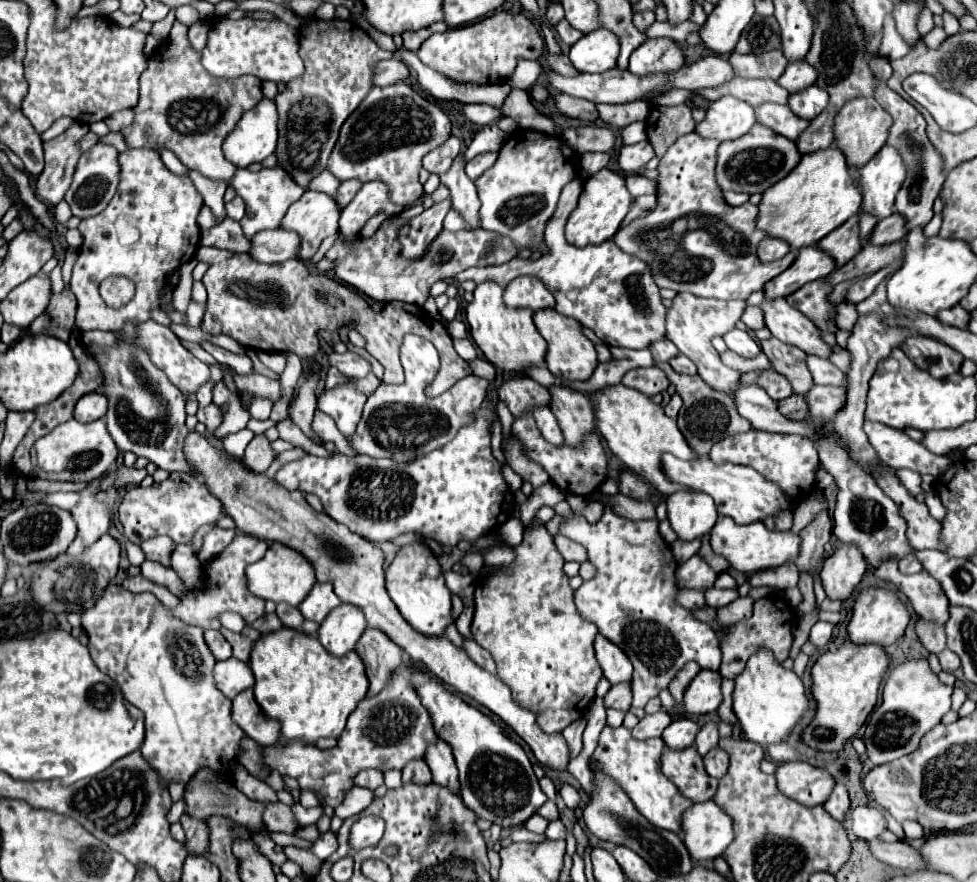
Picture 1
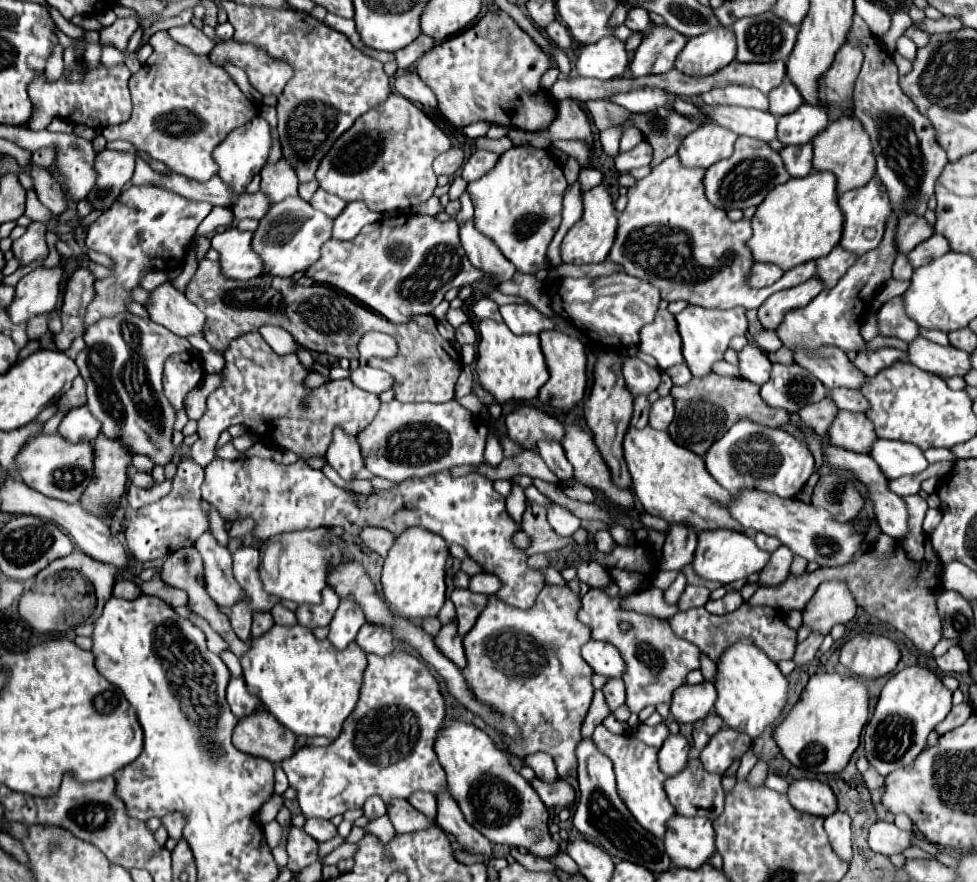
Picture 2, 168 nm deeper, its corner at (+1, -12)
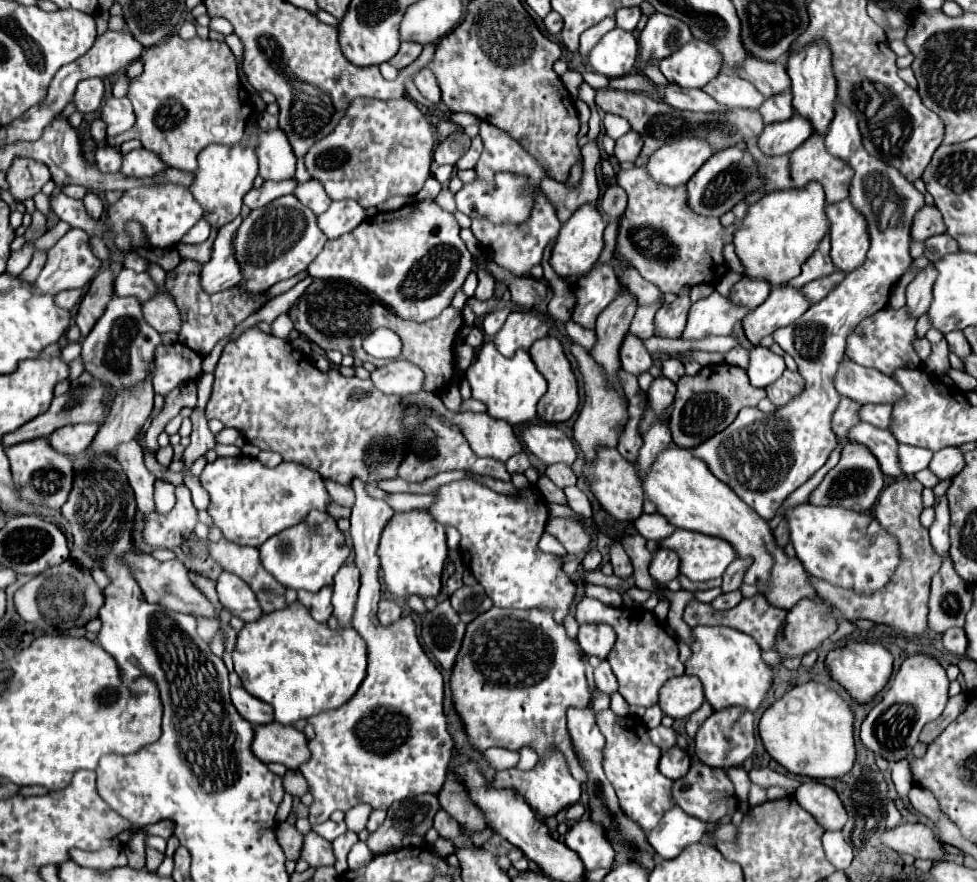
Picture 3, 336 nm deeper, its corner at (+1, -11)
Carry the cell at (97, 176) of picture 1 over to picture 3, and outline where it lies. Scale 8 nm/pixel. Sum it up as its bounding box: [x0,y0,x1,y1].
[121,149,169,179]

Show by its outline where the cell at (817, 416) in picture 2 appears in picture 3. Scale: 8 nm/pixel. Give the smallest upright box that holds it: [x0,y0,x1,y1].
[833,397,861,441]

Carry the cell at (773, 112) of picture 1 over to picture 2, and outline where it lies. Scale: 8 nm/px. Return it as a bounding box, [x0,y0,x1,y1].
[701,106,777,142]

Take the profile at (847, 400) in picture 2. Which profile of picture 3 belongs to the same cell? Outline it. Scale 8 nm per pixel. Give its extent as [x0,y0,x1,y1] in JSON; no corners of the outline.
[861,405,891,429]

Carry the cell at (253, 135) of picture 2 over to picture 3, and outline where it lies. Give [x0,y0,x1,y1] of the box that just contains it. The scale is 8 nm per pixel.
[189,127,259,229]

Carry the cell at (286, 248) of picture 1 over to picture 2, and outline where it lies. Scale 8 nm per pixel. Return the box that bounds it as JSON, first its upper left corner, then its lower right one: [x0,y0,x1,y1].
[211,226,265,280]

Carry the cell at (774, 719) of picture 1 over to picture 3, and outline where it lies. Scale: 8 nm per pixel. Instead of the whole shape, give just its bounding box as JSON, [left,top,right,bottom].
[685,625,773,711]

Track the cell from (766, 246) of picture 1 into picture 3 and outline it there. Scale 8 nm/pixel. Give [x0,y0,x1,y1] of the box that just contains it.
[729,277,771,309]

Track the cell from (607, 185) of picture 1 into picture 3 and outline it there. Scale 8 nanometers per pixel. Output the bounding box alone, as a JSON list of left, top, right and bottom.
[549,203,605,277]

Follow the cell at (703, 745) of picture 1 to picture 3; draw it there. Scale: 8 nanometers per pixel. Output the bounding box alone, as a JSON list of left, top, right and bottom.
[685,701,713,737]

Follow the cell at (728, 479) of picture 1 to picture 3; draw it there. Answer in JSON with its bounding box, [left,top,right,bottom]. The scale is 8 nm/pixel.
[785,503,899,595]

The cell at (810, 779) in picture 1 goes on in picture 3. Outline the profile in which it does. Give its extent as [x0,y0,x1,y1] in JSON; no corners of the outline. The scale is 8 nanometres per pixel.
[795,781,847,831]

